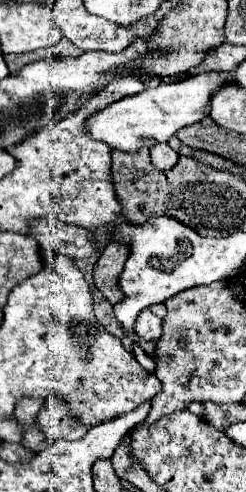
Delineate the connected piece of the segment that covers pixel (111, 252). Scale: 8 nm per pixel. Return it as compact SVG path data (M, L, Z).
M109 242L107 248L103 250L101 258L97 260L95 268L93 268L93 278L95 278L95 286L99 288L99 292L111 302L117 304L123 294L117 286L117 276L123 270L125 258L129 254L129 248L125 244L119 242Z

